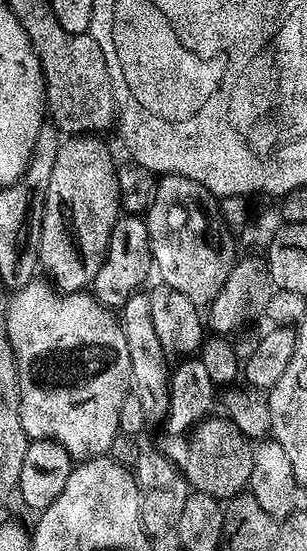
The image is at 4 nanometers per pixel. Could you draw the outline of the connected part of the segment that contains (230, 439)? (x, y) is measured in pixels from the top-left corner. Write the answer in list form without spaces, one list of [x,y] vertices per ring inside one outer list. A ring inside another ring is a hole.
[[[208,415],[191,428],[191,449],[187,452],[187,461],[181,464],[181,472],[194,491],[204,492],[220,502],[226,502],[232,496],[238,496],[251,483],[253,444],[232,420],[215,415]]]

